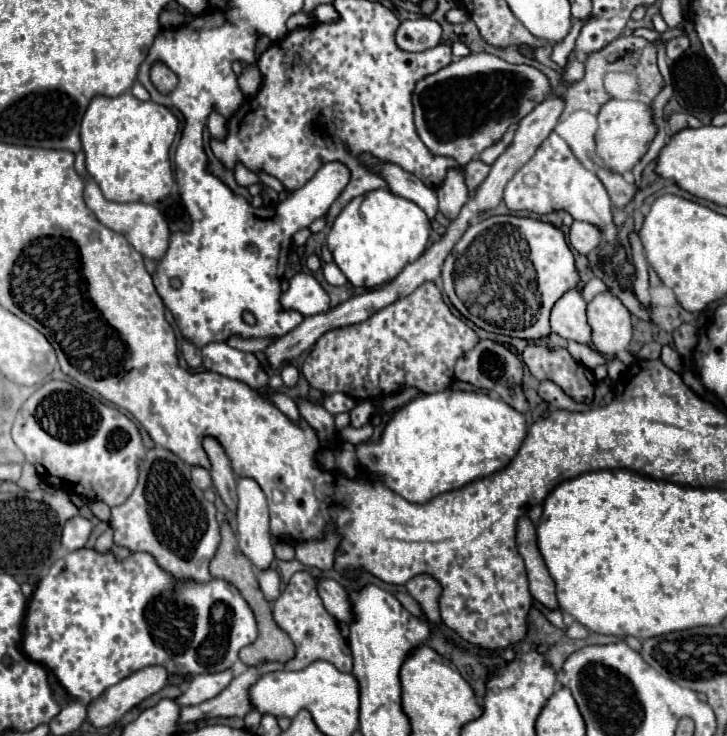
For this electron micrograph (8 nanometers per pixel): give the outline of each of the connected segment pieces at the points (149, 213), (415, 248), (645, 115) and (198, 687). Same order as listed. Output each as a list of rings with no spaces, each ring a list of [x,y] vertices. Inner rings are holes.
[[[86,178],[84,180],[84,202],[86,206],[96,214],[96,218],[108,226],[110,230],[122,234],[124,238],[128,238],[128,242],[142,254],[142,256],[148,256],[148,258],[154,258],[158,260],[160,254],[164,254],[164,250],[168,248],[168,234],[170,234],[170,228],[168,228],[168,222],[165,216],[152,204],[146,204],[146,202],[126,202],[126,204],[118,204],[118,202],[110,202],[110,200],[104,200],[98,184],[92,180],[92,178]]]
[[[374,190],[354,198],[334,220],[328,232],[328,250],[334,262],[354,286],[376,288],[394,280],[408,262],[414,262],[428,244],[430,220],[414,202],[392,194],[390,190]]]
[[[610,100],[602,106],[602,110],[598,112],[598,130],[596,130],[596,154],[598,158],[608,166],[608,170],[616,172],[616,174],[624,174],[628,170],[632,170],[638,160],[646,154],[652,138],[656,136],[656,124],[652,122],[652,112],[646,104],[638,102],[638,100]]]
[[[224,670],[218,674],[198,674],[192,678],[186,692],[182,692],[174,702],[178,706],[196,706],[214,696],[218,696],[232,682],[232,672]]]

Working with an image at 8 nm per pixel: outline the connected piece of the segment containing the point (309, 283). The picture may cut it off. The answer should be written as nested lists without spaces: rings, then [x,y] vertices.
[[[298,272],[292,276],[288,290],[280,296],[282,310],[296,310],[302,316],[314,316],[330,310],[330,298],[312,274]]]

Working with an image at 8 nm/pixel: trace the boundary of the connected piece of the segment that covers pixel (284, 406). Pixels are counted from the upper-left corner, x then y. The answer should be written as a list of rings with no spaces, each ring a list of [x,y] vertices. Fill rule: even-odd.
[[[272,392],[272,402],[294,422],[294,424],[300,424],[300,412],[298,412],[298,406],[292,398],[280,394],[280,392]]]

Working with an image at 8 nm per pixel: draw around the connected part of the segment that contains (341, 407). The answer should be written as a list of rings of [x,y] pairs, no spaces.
[[[336,392],[336,394],[326,394],[324,400],[322,400],[322,406],[324,406],[330,414],[336,416],[336,414],[340,414],[340,412],[352,410],[352,408],[356,406],[356,402],[354,402],[350,396]]]

